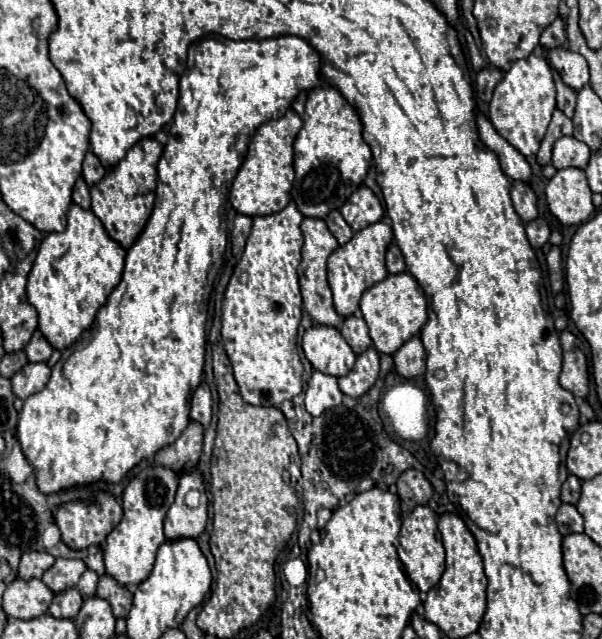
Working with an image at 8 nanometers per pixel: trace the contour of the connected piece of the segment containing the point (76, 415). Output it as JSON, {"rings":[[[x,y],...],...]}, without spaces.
{"rings":[[[212,34],[212,36],[206,36],[206,38],[202,38],[202,40],[198,40],[196,44],[190,46],[186,72],[180,78],[178,108],[176,108],[169,130],[168,142],[164,146],[164,154],[160,158],[160,162],[158,162],[156,202],[154,202],[154,210],[150,214],[150,220],[146,222],[146,226],[140,232],[140,236],[136,238],[136,242],[130,246],[130,250],[126,254],[126,266],[124,266],[122,278],[120,278],[118,286],[110,292],[106,304],[100,306],[100,310],[96,312],[96,318],[94,318],[92,326],[88,330],[84,330],[82,336],[62,352],[62,358],[52,368],[52,376],[50,376],[50,382],[46,384],[46,388],[36,392],[36,394],[30,394],[24,400],[24,408],[20,412],[16,436],[18,436],[20,444],[22,444],[24,456],[36,468],[36,480],[38,480],[40,492],[52,494],[52,492],[60,492],[60,490],[66,490],[66,488],[72,488],[72,486],[84,486],[84,484],[90,484],[90,482],[96,482],[96,480],[106,480],[106,482],[116,484],[138,462],[148,460],[160,448],[168,446],[170,442],[176,442],[176,438],[188,426],[188,422],[190,422],[188,402],[190,402],[192,392],[200,384],[202,366],[204,366],[204,348],[206,348],[206,328],[204,328],[204,324],[207,321],[208,298],[210,298],[216,274],[218,274],[218,270],[222,266],[222,258],[224,258],[226,242],[228,242],[228,232],[226,232],[226,216],[228,216],[228,210],[230,210],[228,190],[232,186],[232,180],[234,180],[236,172],[240,170],[240,166],[244,162],[248,142],[252,140],[252,134],[258,130],[258,126],[272,120],[272,118],[274,120],[282,118],[284,112],[292,106],[292,100],[298,96],[298,92],[316,88],[318,84],[320,84],[320,58],[312,50],[312,46],[308,46],[308,42],[304,42],[300,36],[280,36],[280,38],[266,38],[266,40],[228,40],[228,38],[220,36],[220,34]]]}

